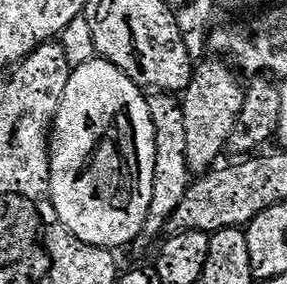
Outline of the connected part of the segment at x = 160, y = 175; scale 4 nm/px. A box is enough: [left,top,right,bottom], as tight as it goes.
[143,93,192,237]

